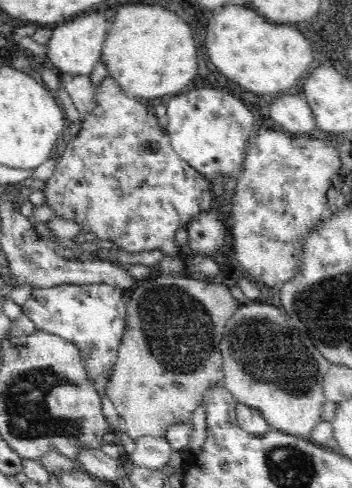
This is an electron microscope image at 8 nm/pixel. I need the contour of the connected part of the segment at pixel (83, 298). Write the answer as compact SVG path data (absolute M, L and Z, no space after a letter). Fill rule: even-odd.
M60 284L56 287L33 290L22 310L34 321L36 329L44 329L79 343L84 355L87 356L91 376L95 382L99 376L109 377L111 365L116 357L120 336L125 326L126 305L121 299L123 293L124 289L108 284Z

